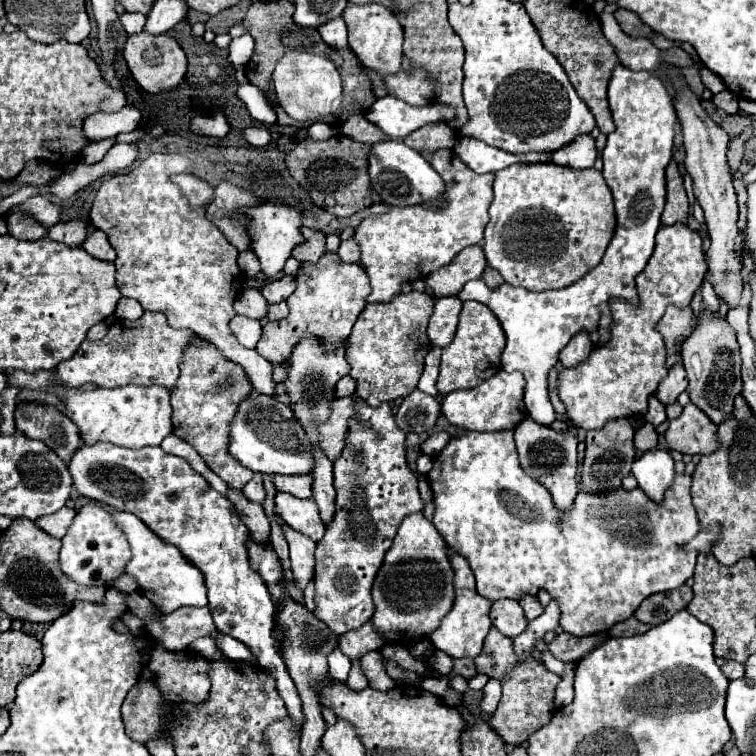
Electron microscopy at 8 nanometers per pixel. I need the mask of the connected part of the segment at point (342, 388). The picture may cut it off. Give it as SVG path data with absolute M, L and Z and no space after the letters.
M343 377L339 383L337 383L337 391L335 391L335 395L337 397L349 397L349 395L353 395L355 393L355 387L357 385L357 381L353 379L353 377Z

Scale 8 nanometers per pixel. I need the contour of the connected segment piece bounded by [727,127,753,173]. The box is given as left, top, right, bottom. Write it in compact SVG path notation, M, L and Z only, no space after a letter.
M745 127L743 129L743 133L737 137L737 139L733 139L731 143L729 143L729 151L727 151L727 157L729 157L729 169L731 169L731 173L737 173L737 167L741 165L739 161L743 159L743 143L752 137L753 127Z

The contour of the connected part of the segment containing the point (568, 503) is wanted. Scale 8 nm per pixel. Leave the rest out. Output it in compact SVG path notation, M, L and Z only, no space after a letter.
M527 417L515 427L515 443L517 443L519 463L521 463L523 471L527 471L529 477L533 477L541 485L545 485L545 489L553 495L553 503L559 511L559 517L565 517L571 511L573 501L579 493L577 479L575 479L575 475L577 475L577 443L579 443L577 437L573 437L571 433L555 433L553 429L539 425L531 417Z

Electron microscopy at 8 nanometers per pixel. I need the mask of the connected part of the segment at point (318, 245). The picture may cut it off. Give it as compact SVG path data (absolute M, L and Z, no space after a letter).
M303 227L301 229L305 241L301 245L297 245L293 249L293 257L297 261L311 261L311 263L317 263L317 259L321 257L321 253L325 251L325 235L321 231L315 231L315 229L307 229Z

